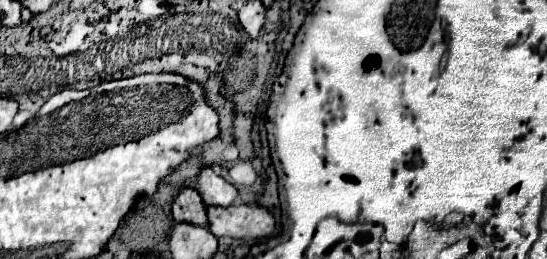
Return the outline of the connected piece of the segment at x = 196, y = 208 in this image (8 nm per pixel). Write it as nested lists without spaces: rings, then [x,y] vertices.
[[[184,187],[172,201],[172,217],[176,223],[186,221],[192,225],[204,225],[206,223],[206,205],[202,203],[198,191],[194,187]]]

